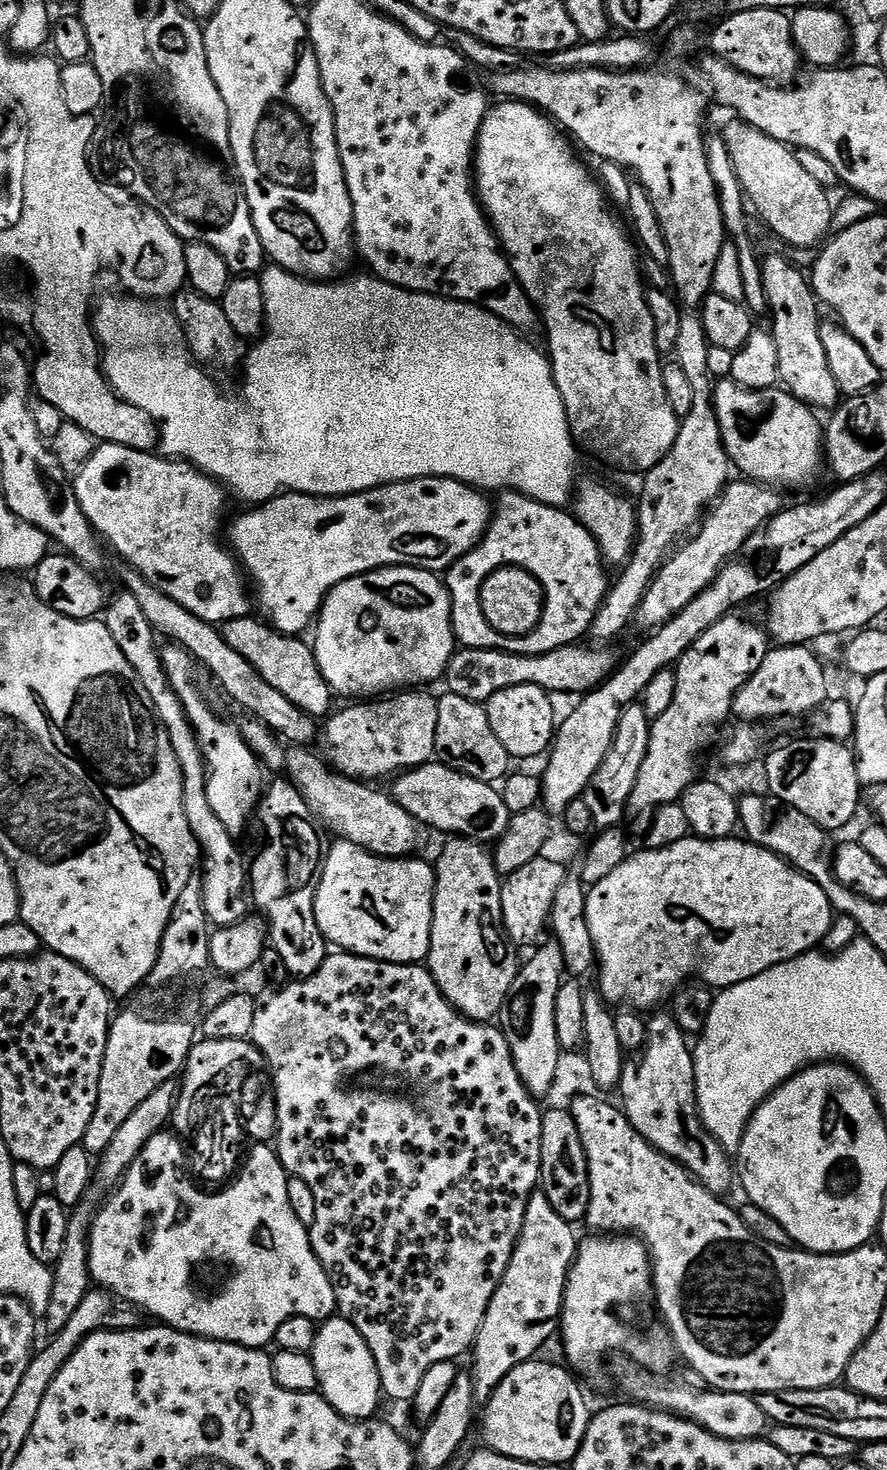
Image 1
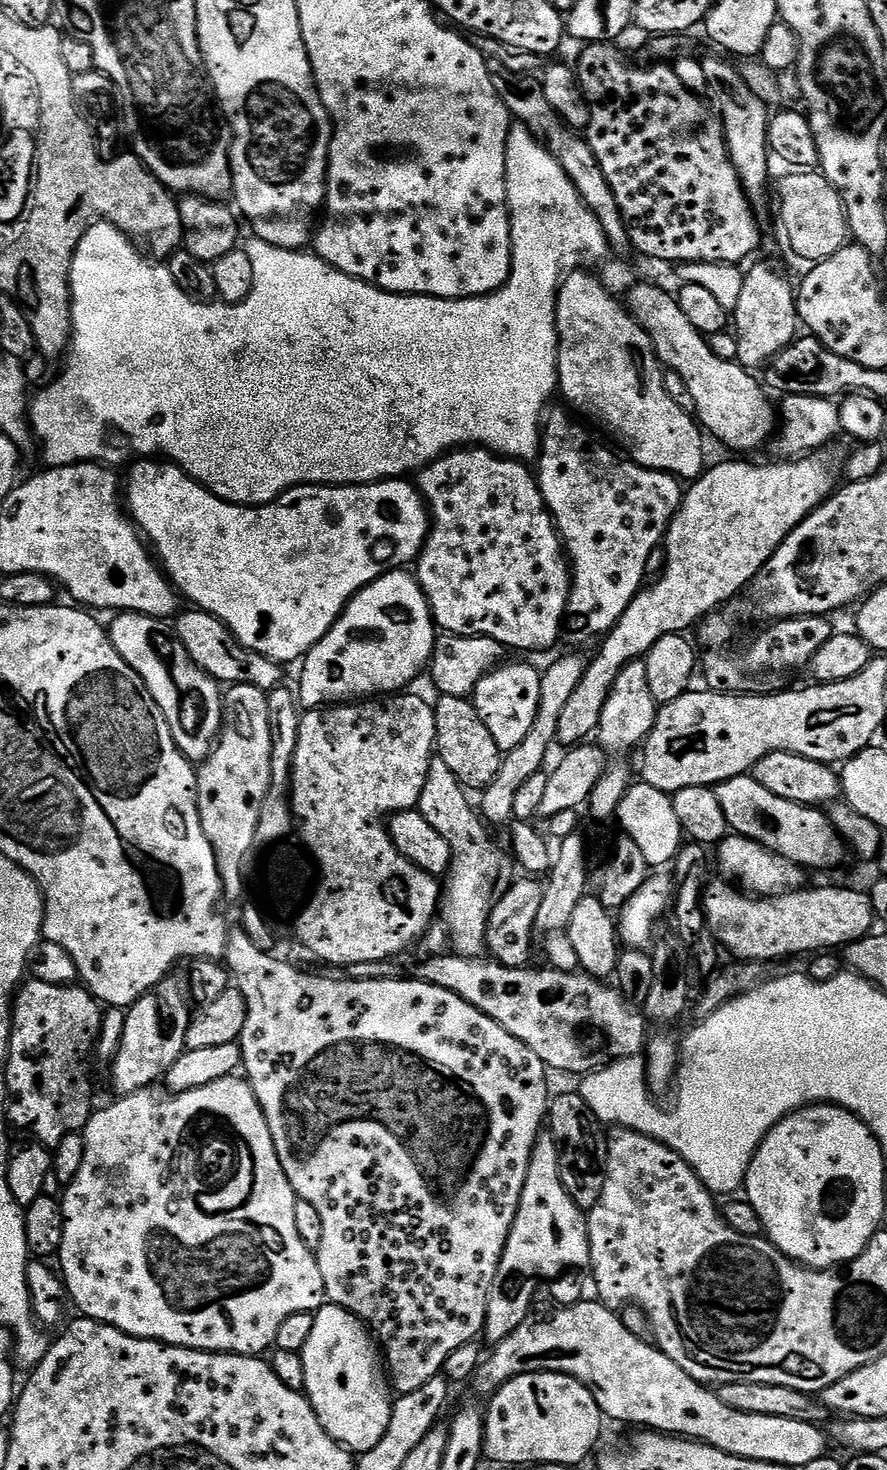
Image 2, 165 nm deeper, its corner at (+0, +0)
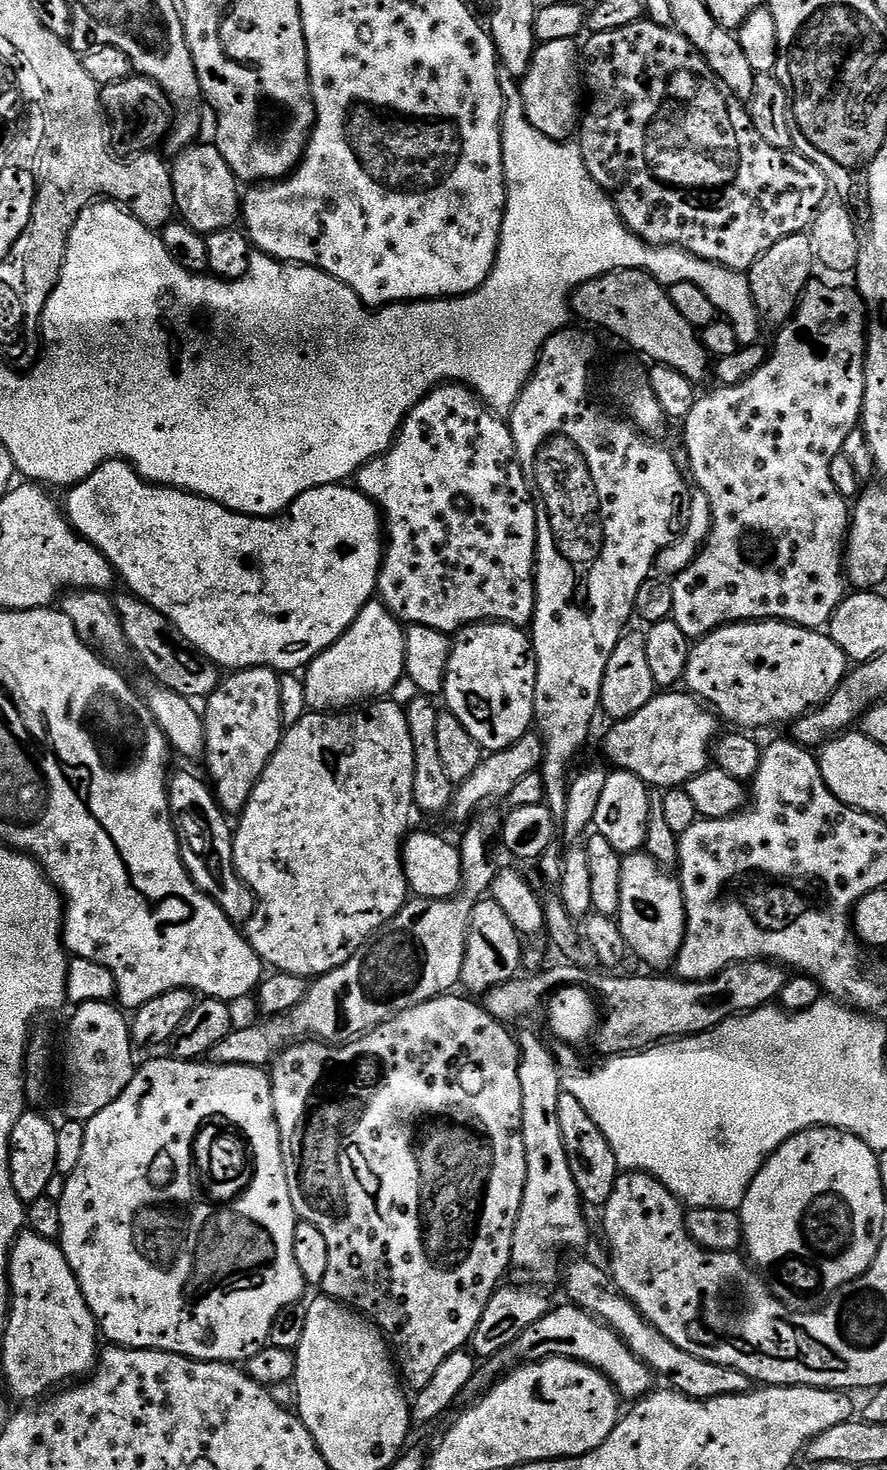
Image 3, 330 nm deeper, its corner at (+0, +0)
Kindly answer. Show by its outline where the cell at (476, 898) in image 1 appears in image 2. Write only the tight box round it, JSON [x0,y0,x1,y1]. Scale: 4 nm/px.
[418,758,504,957]

